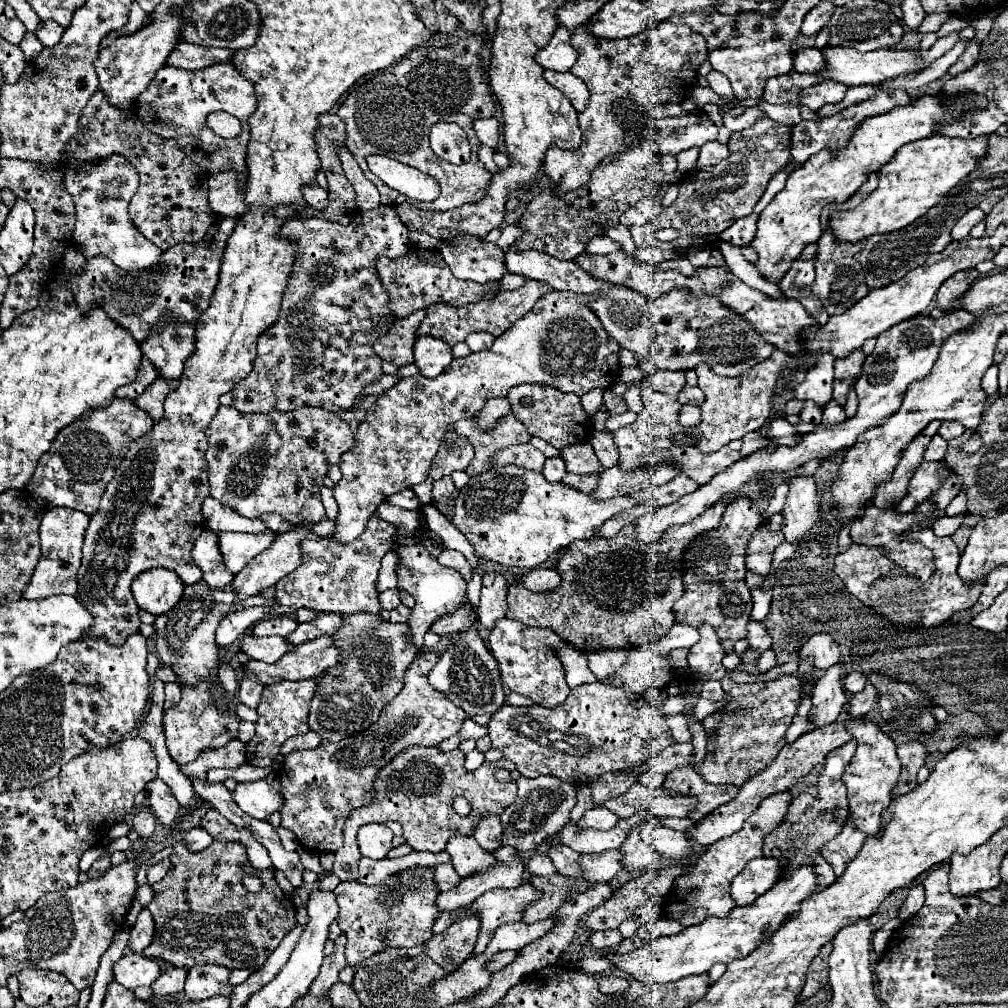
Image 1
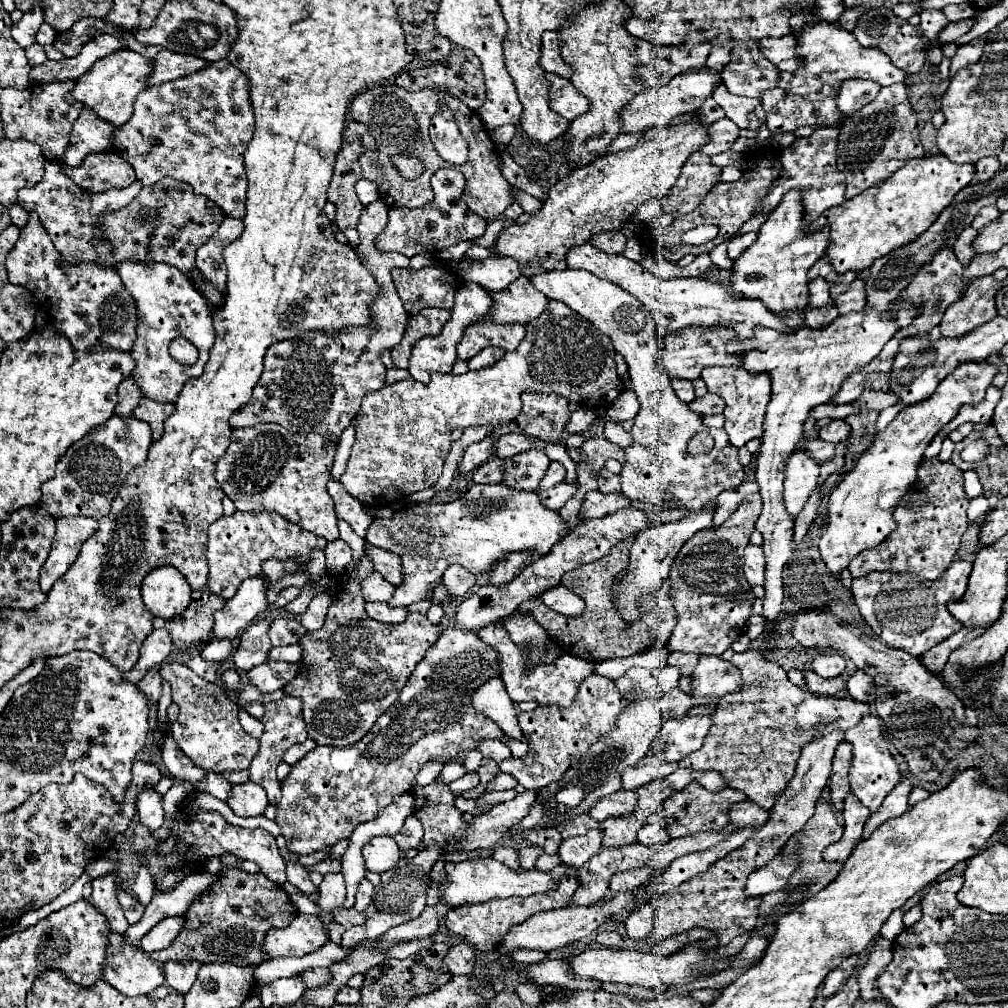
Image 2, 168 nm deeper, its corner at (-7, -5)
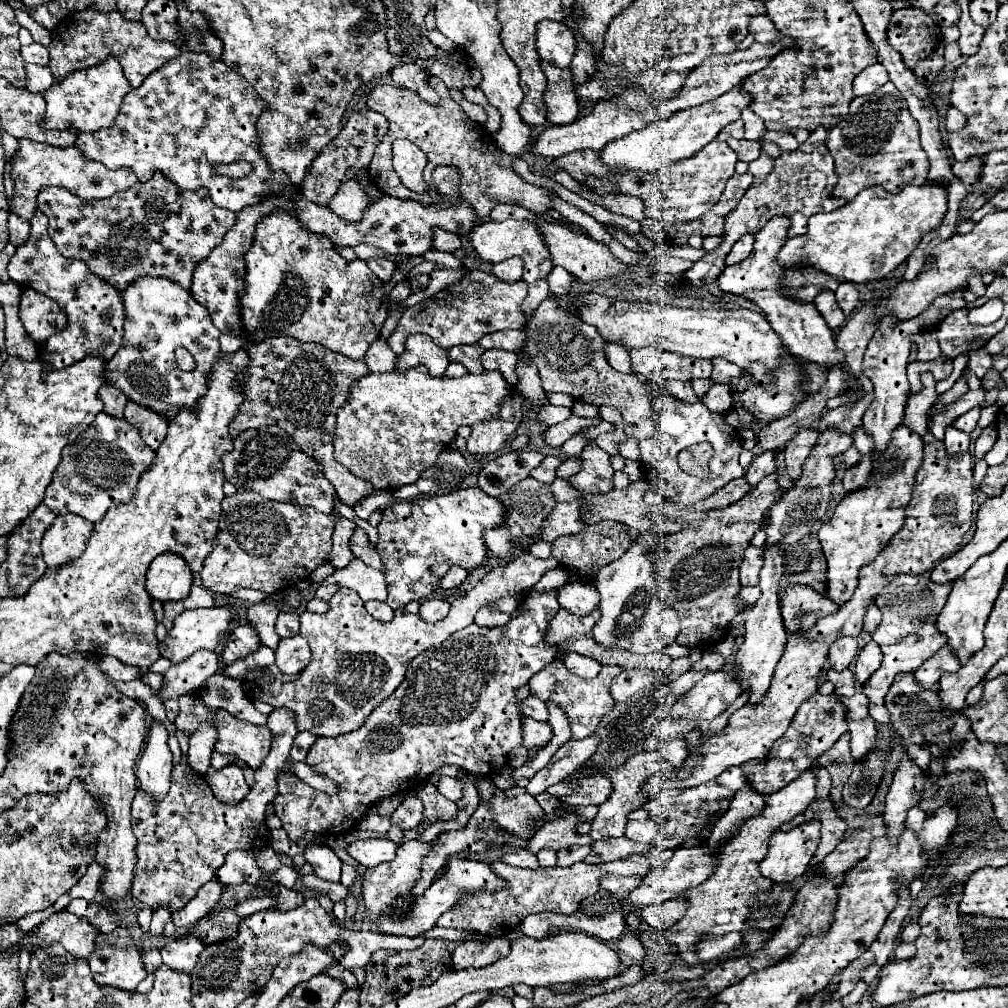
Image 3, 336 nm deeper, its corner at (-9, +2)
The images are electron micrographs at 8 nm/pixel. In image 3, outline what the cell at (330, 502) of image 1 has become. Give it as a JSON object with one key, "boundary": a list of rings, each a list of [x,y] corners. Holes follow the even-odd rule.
{"boundary":[[[530,552],[518,554],[510,562],[490,570],[466,596],[456,598],[450,604],[450,614],[436,624],[428,624],[404,608],[396,610],[390,622],[380,622],[368,616],[364,602],[354,590],[340,588],[330,598],[330,610],[326,614],[304,612],[300,616],[300,634],[308,640],[312,650],[312,658],[300,678],[294,682],[278,682],[270,678],[264,668],[256,668],[248,670],[242,680],[242,690],[250,700],[290,710],[300,732],[308,730],[316,736],[340,736],[358,730],[372,710],[400,686],[406,668],[420,652],[442,644],[448,636],[472,624],[476,610],[484,604],[492,602],[502,612],[512,614],[532,586],[556,566],[558,562],[552,556],[540,560]]]}

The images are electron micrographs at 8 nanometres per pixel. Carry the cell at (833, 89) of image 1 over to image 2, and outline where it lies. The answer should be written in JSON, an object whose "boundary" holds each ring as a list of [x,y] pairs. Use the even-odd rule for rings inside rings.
{"boundary":[[[848,79],[840,85],[838,89],[838,97],[836,97],[836,105],[842,113],[850,115],[856,113],[858,109],[862,109],[864,105],[868,105],[870,101],[876,99],[878,91],[882,87],[878,83],[872,81],[862,81],[862,79]]]}

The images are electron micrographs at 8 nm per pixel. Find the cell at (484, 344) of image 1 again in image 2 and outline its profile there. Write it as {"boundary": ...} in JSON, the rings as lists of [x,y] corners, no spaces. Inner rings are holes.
{"boundary":[[[498,347],[482,349],[478,355],[474,355],[474,357],[468,361],[468,365],[470,365],[470,369],[482,369],[482,367],[492,365],[492,363],[496,363],[498,359],[502,359],[502,355],[504,355],[504,349],[498,349]]]}

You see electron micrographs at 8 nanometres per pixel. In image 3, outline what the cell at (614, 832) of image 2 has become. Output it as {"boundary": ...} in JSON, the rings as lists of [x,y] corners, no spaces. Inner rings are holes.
{"boundary":[[[645,751],[639,752],[628,758],[628,762],[624,762],[624,766],[618,766],[616,770],[608,772],[608,778],[612,782],[612,794],[608,796],[608,800],[604,804],[598,806],[598,814],[596,814],[596,822],[592,822],[592,832],[590,836],[594,840],[606,840],[606,838],[616,838],[616,836],[624,836],[624,826],[628,822],[628,814],[636,808],[642,808],[642,804],[646,802],[646,796],[642,794],[642,786],[648,780],[648,776],[656,774],[656,772],[664,772],[668,770],[670,764],[666,762],[666,758],[662,758],[660,752]]]}

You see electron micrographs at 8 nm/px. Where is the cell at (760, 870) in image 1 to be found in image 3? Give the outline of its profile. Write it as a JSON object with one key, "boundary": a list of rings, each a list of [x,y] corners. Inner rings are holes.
{"boundary":[[[816,818],[804,820],[800,826],[792,828],[790,832],[776,832],[770,838],[770,848],[766,858],[760,862],[760,872],[772,882],[792,882],[794,878],[806,872],[818,844],[820,844],[820,820]]]}

